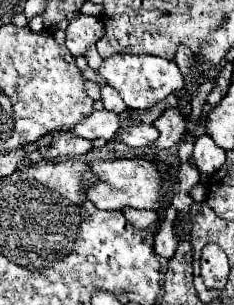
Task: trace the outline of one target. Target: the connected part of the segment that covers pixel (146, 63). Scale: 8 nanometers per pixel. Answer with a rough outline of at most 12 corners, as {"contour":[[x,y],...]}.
{"contour":[[104,57],[96,73],[128,109],[152,109],[186,87],[174,61]]}

